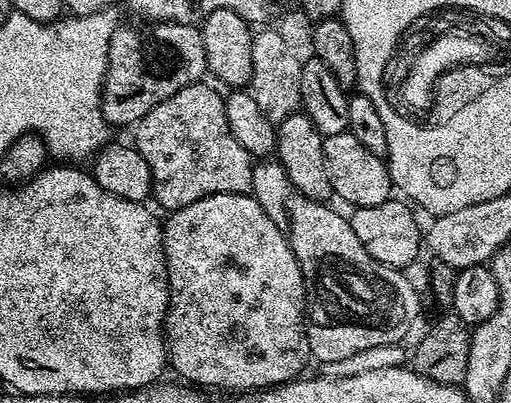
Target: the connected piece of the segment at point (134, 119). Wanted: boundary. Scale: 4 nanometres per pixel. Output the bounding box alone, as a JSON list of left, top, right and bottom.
[101,21,207,127]

